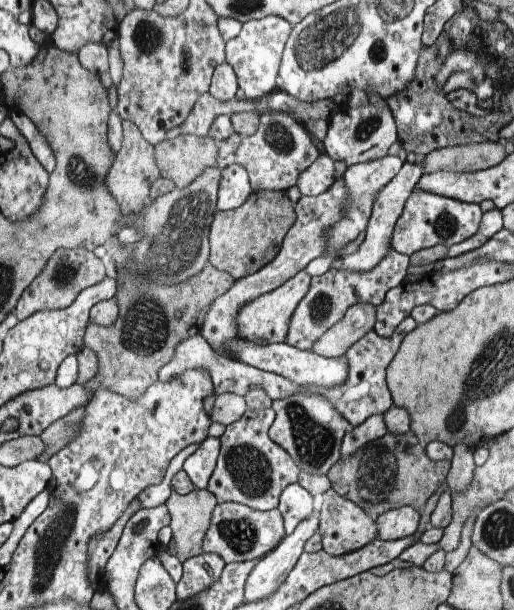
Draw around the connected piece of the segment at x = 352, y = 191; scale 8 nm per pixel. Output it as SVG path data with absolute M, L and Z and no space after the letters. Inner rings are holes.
M387 155L382 159L359 163L347 168L342 176L348 188L346 204L344 205L344 217L330 231L328 235L328 248L323 255L339 257L339 251L343 246L355 240L361 232L365 232L370 222L370 214L374 208L374 200L377 198L377 194L388 182L391 182L392 178L395 178L397 172L401 170L403 163L399 157Z

